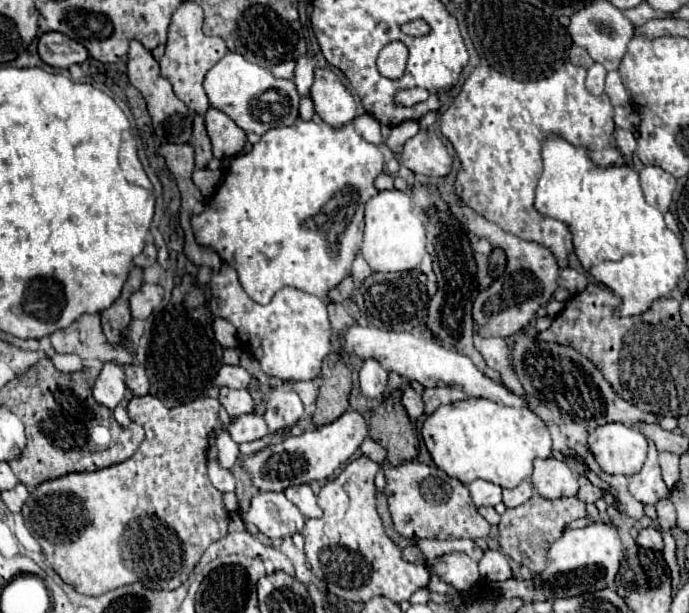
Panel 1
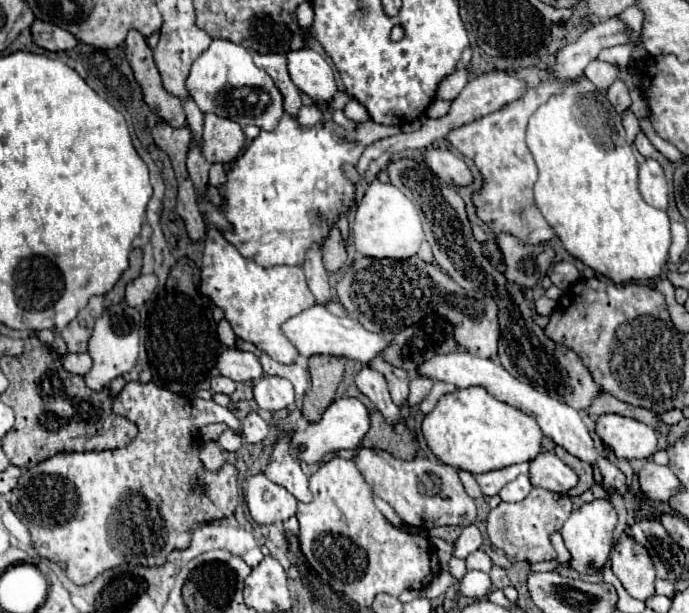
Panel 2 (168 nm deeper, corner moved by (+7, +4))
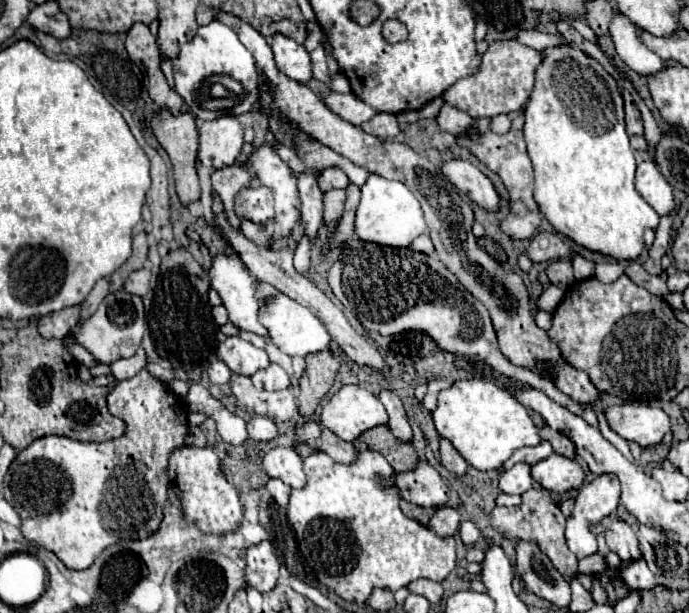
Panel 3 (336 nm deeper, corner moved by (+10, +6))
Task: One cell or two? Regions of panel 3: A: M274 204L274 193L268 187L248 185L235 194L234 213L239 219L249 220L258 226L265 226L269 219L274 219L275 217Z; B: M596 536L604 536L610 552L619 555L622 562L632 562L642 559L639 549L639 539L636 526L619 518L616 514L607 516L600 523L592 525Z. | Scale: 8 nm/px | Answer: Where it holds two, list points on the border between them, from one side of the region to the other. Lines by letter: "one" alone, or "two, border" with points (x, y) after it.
A: one
B: one

